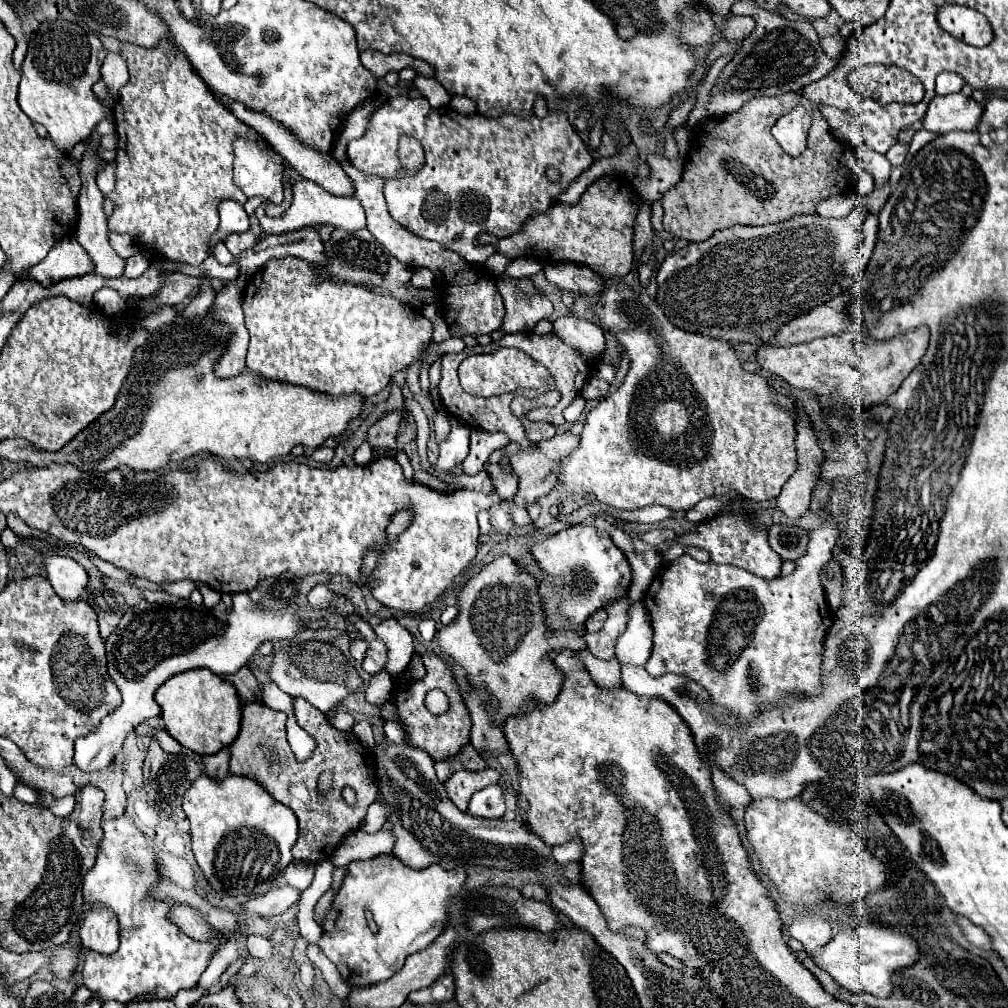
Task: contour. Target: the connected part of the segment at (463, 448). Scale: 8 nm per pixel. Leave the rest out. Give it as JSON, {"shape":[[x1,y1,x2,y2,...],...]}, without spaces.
{"shape":[[451,418,451,434,439,444,439,460,435,464,437,472,453,472,469,453,469,428,463,420]]}

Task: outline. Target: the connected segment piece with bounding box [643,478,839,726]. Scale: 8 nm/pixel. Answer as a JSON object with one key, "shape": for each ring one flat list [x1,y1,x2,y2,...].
{"shape":[[819,478,813,496,811,512,821,512,825,522,811,532,807,554,797,560,793,574,785,578,765,580,743,568,727,564,703,564,689,554,681,554,675,562,663,566,645,592,643,604,651,616,653,650,645,662,645,670,651,676,663,676,667,672,685,674,705,686,713,702,727,708,729,726,739,726,739,720,751,720,757,710,757,700,781,704,791,694,815,696,821,692,819,666,823,652,825,630,833,624,833,610,825,600,825,590,819,580,819,570,831,560,831,550,839,540,839,526,835,518,827,514,827,502,831,498,831,482]]}

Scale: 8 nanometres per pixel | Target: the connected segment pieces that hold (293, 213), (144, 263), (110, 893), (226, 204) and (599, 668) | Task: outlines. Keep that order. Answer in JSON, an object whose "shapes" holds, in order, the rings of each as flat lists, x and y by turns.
{"shapes":[[[299,180,293,184,293,204,291,208,279,216,279,218,269,218,263,208,257,208,255,214,259,218,261,224,261,234,283,234,283,232,291,232,291,230,299,230,299,228,307,228,307,224,331,224,335,228,343,228,343,230,363,230,365,228,365,212,363,206,351,198,351,196,331,196,327,190,323,190,321,186,307,182,307,180]],[[143,254,131,256,125,260,125,268,123,268,123,276,127,278,137,278,139,274,143,274,149,268,149,260]],[[125,816,105,820,103,830,105,836,99,846,97,862,83,880,81,912,89,912,95,906,113,910,119,920,121,944,119,950,109,956,97,952,85,954,83,982,101,1002,117,1000,127,1004,143,998,171,1000,181,988,197,986,213,952,229,938,217,930,213,930,215,936,205,942,183,934,171,922,173,900,149,900,149,892,159,884,161,876,157,870,157,856,145,834]],[[225,200,219,204,219,228,209,240,209,256,213,256,213,248,219,242,225,242,229,234,241,234,250,227,250,219,243,206,234,200]],[[581,650,577,658,583,660,587,670,591,670,589,674,599,686,615,688,617,684,621,684,621,664,617,660,599,660,591,656,589,650]]]}

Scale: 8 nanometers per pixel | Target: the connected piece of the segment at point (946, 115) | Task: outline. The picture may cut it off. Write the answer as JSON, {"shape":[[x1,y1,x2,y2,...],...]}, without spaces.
{"shape":[[963,92,935,96,929,102,927,114,923,118,923,128,935,134,947,134,953,130,971,132,979,124,981,114,981,104]]}

